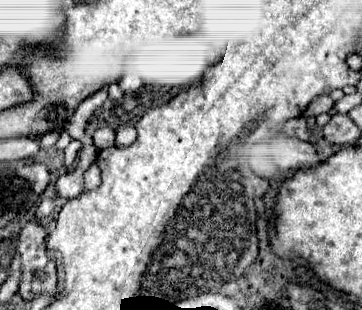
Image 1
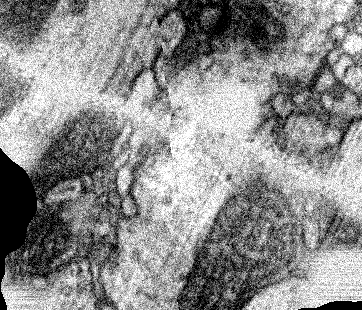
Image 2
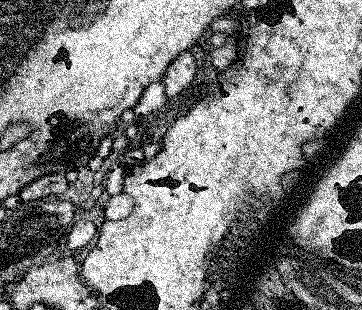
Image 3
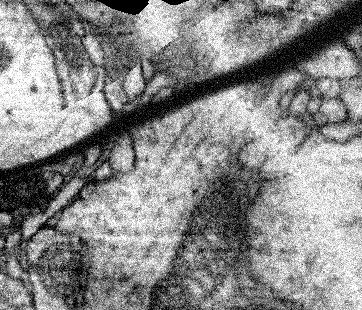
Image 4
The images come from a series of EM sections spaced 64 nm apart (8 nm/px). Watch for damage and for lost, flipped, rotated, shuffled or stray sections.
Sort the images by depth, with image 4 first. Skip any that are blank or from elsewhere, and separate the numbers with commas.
4, 1, 3, 2

